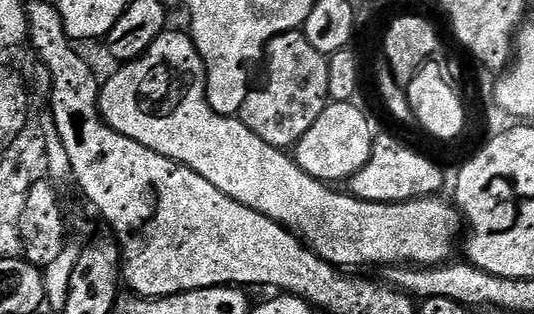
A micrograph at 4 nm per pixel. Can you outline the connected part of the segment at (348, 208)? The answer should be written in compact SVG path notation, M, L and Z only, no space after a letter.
M165 31L162 33L154 45L143 54L142 57L136 58L135 61L126 62L119 70L112 75L111 78L104 80L101 85L99 94L99 110L104 120L109 122L112 129L117 130L121 135L125 135L129 139L133 139L137 143L141 143L145 147L149 147L153 151L157 151L161 155L165 155L169 159L173 159L177 163L181 163L185 167L189 167L193 171L197 171L197 175L201 175L205 179L209 179L209 183L213 183L213 187L217 187L217 191L221 191L225 195L229 195L233 200L239 201L245 207L253 207L257 211L261 211L261 215L272 217L274 221L291 230L296 237L302 239L307 248L312 249L321 259L325 259L329 264L336 267L351 267L347 265L383 265L382 267L394 267L400 263L406 263L416 267L430 267L433 265L445 265L452 260L451 257L455 253L455 244L460 244L461 234L465 229L465 222L461 216L460 210L456 208L450 200L442 201L442 196L432 195L430 197L414 197L411 201L366 201L355 196L350 191L338 193L338 188L332 187L326 181L318 181L313 179L313 175L305 172L297 162L294 156L288 155L282 149L275 149L269 143L265 143L265 139L261 139L249 127L245 127L238 116L222 117L217 115L217 111L213 111L213 107L209 107L207 102L207 79L204 76L203 59L199 55L198 49L195 48L195 42L191 40L186 32L171 33Z

